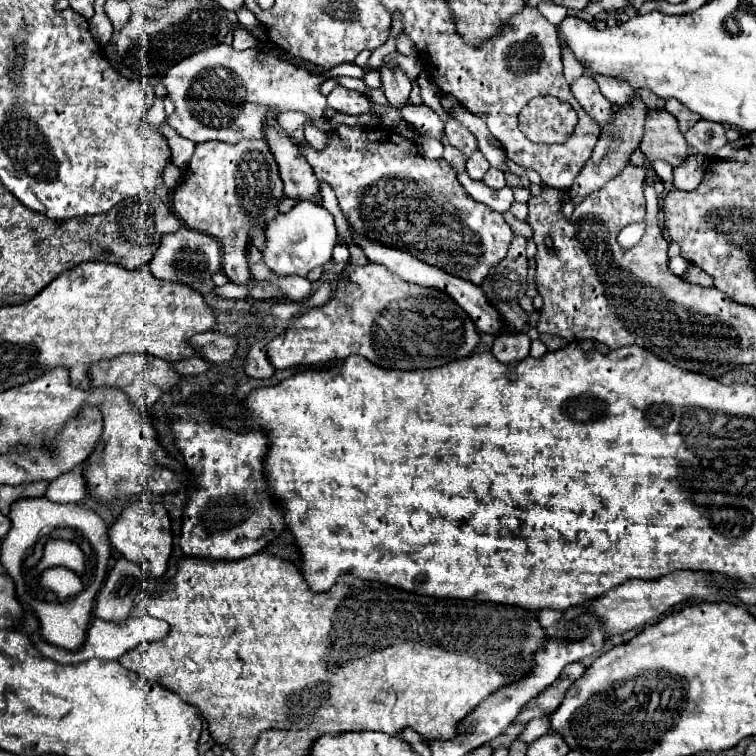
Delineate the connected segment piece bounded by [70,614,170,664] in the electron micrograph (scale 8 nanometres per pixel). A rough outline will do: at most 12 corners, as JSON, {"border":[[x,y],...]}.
{"border":[[148,614],[108,624],[92,618],[70,662],[118,660],[142,642],[164,640],[170,624]]}

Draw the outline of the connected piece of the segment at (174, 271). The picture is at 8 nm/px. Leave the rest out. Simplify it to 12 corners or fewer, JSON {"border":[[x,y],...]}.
{"border":[[182,226],[150,262],[158,280],[194,284],[222,268],[218,242]]}

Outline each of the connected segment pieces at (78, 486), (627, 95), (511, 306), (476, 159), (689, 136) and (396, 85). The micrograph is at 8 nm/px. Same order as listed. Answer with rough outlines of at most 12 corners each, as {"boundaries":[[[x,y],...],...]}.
{"boundaries":[[[78,464],[50,480],[44,498],[82,502],[84,480]],[[596,78],[600,92],[614,106],[632,104],[636,90],[622,80]],[[514,236],[506,258],[482,284],[510,332],[522,332],[528,312],[526,238]],[[474,152],[466,162],[472,180],[482,180],[490,168],[482,152]],[[696,122],[686,142],[700,154],[716,154],[728,140],[720,122]],[[394,62],[382,64],[388,104],[408,106],[410,80]]]}

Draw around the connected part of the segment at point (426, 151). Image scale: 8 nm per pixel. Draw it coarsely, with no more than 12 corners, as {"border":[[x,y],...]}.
{"border":[[434,139],[420,142],[422,155],[428,159],[442,157],[444,146]]}

